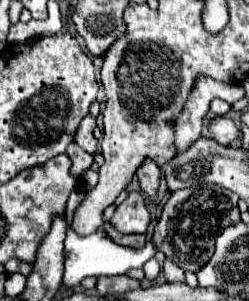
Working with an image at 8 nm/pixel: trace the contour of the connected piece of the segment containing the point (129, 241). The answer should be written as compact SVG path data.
M109 223L103 225L107 235L117 241L119 245L125 245L125 247L131 247L131 249L141 249L145 245L145 235L121 235L121 233L115 233L115 229L111 229Z

